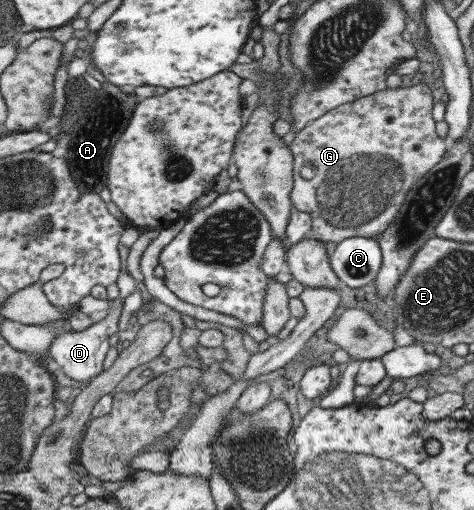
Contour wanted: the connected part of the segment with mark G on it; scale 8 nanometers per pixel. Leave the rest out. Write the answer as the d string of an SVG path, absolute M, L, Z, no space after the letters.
M425 84L411 85L406 88L384 88L370 95L355 99L350 103L340 104L338 107L324 112L316 119L305 123L295 133L295 138L290 143L289 150L293 157L292 175L293 186L289 193L290 203L298 211L311 215L310 237L322 243L332 242L338 244L340 241L350 237L379 238L388 228L393 217L397 214L400 204L404 201L405 193L418 181L432 166L435 166L443 156L447 148L447 140L439 137L434 132L434 120L431 116L432 96L430 89Z

